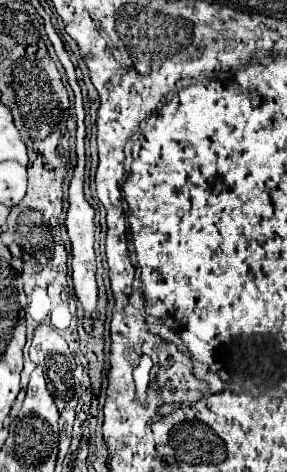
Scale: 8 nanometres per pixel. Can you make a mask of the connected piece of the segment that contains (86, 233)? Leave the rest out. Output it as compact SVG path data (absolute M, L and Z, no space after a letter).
M55 31L49 33L49 41L53 43L53 49L55 49L55 55L57 59L61 61L65 73L67 73L67 81L75 93L75 115L77 115L77 165L75 165L75 171L73 171L73 177L71 177L71 183L69 183L69 209L67 209L67 217L65 217L65 227L67 227L67 233L69 233L69 239L71 239L71 267L73 267L73 285L75 285L75 293L77 293L77 299L81 301L83 309L87 313L91 313L97 305L97 283L95 283L95 251L93 251L93 241L95 241L95 221L93 221L93 215L95 215L95 209L87 203L84 195L84 173L85 173L85 111L83 101L81 101L81 89L77 85L77 79L75 79L75 67L59 39L59 35Z

